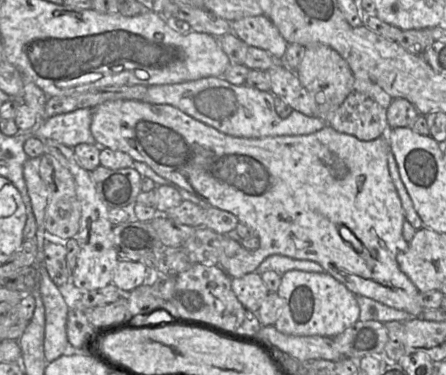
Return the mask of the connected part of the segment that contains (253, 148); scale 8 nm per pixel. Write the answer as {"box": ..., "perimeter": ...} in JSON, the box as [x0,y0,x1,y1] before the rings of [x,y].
{"box":[91,99,423,317],"perimeter":[[[120,99],[106,101],[93,108],[91,133],[100,148],[119,150],[130,155],[135,161],[143,162],[151,167],[158,175],[168,179],[185,190],[195,194],[205,202],[221,210],[234,214],[238,220],[255,231],[255,236],[260,240],[257,250],[247,250],[240,243],[225,236],[223,250],[219,257],[218,265],[231,277],[237,278],[245,274],[256,272],[258,266],[268,256],[280,254],[294,259],[311,260],[319,263],[325,272],[344,284],[355,295],[362,295],[379,301],[387,306],[408,312],[413,317],[420,317],[423,308],[418,304],[417,295],[419,290],[411,282],[398,266],[396,257],[399,252],[408,248],[402,234],[403,223],[406,220],[404,210],[390,176],[388,168],[389,144],[387,134],[372,141],[361,141],[356,137],[340,133],[326,124],[326,126],[309,135],[301,136],[275,136],[265,138],[243,138],[224,134],[178,108],[169,104],[152,104],[140,100]]]}

